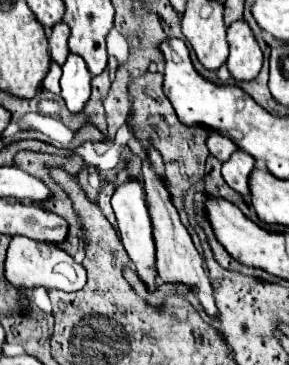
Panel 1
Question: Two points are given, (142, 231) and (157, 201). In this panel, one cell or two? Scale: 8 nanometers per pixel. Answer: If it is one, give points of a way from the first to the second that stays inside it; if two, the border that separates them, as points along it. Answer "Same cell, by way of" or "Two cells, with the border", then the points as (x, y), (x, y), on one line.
Two cells, with the border (144, 187), (148, 214), (150, 215), (151, 225), (153, 228), (153, 239), (155, 242), (156, 257), (155, 263), (160, 282)

